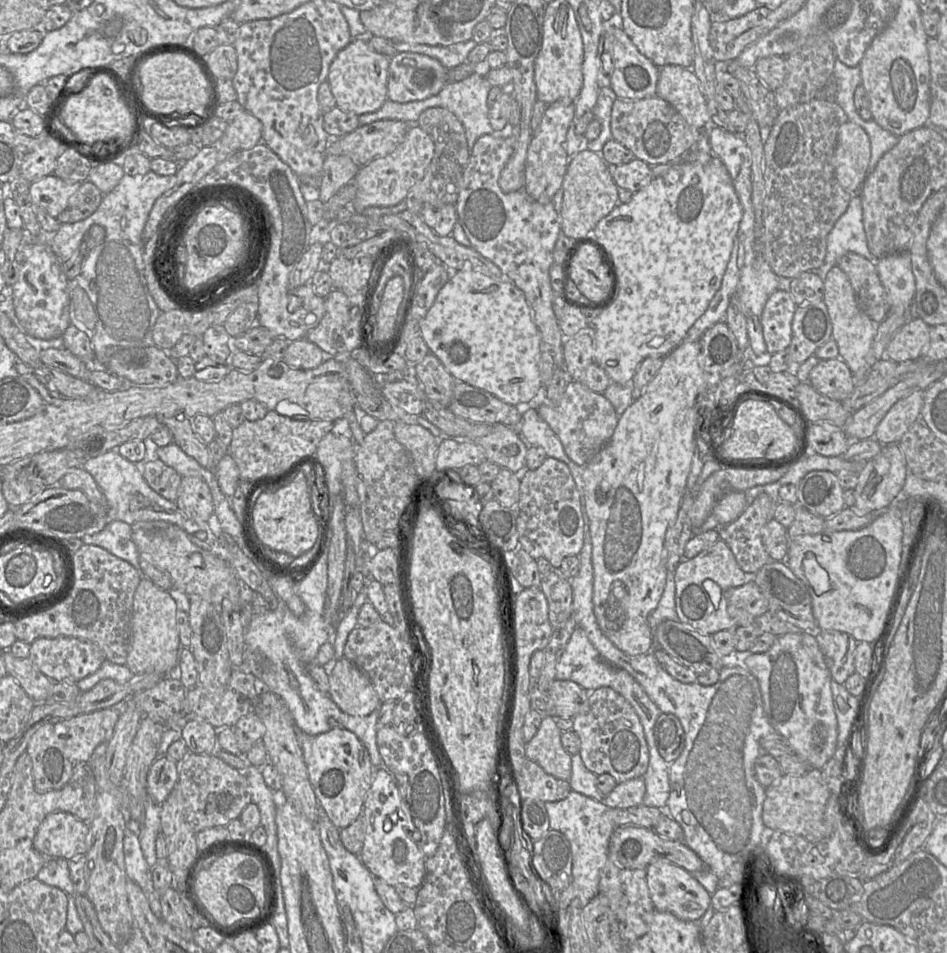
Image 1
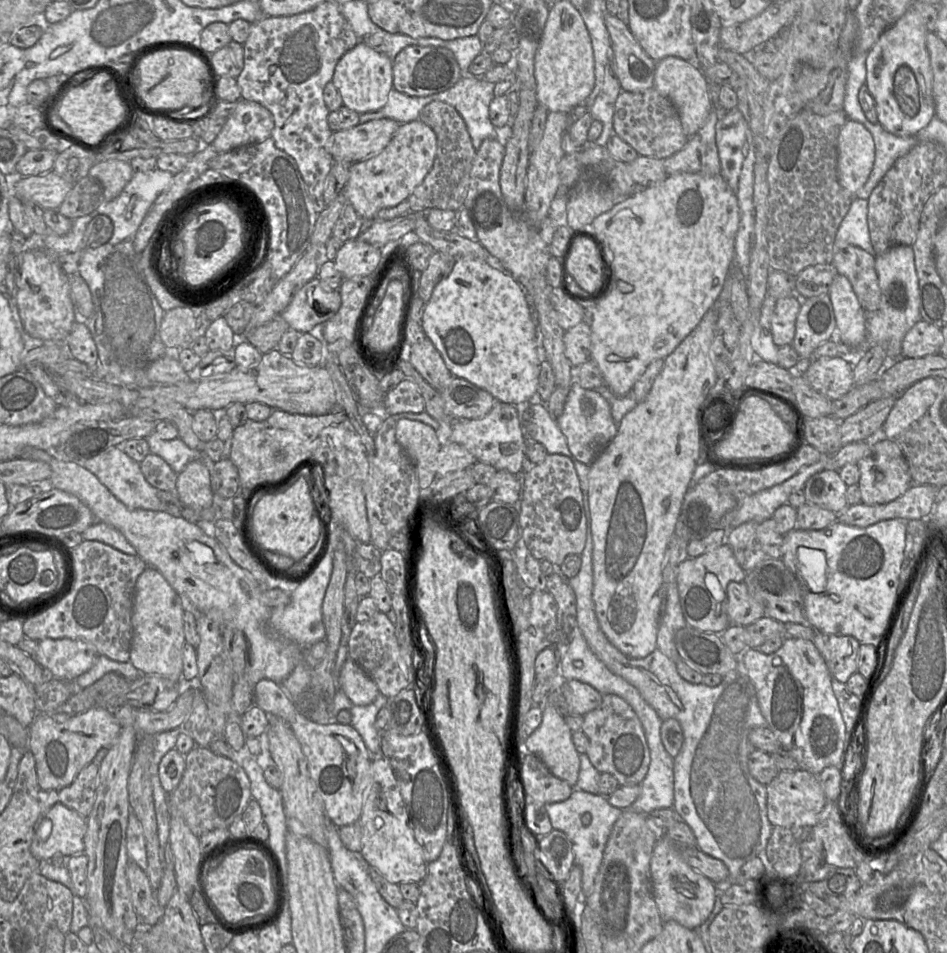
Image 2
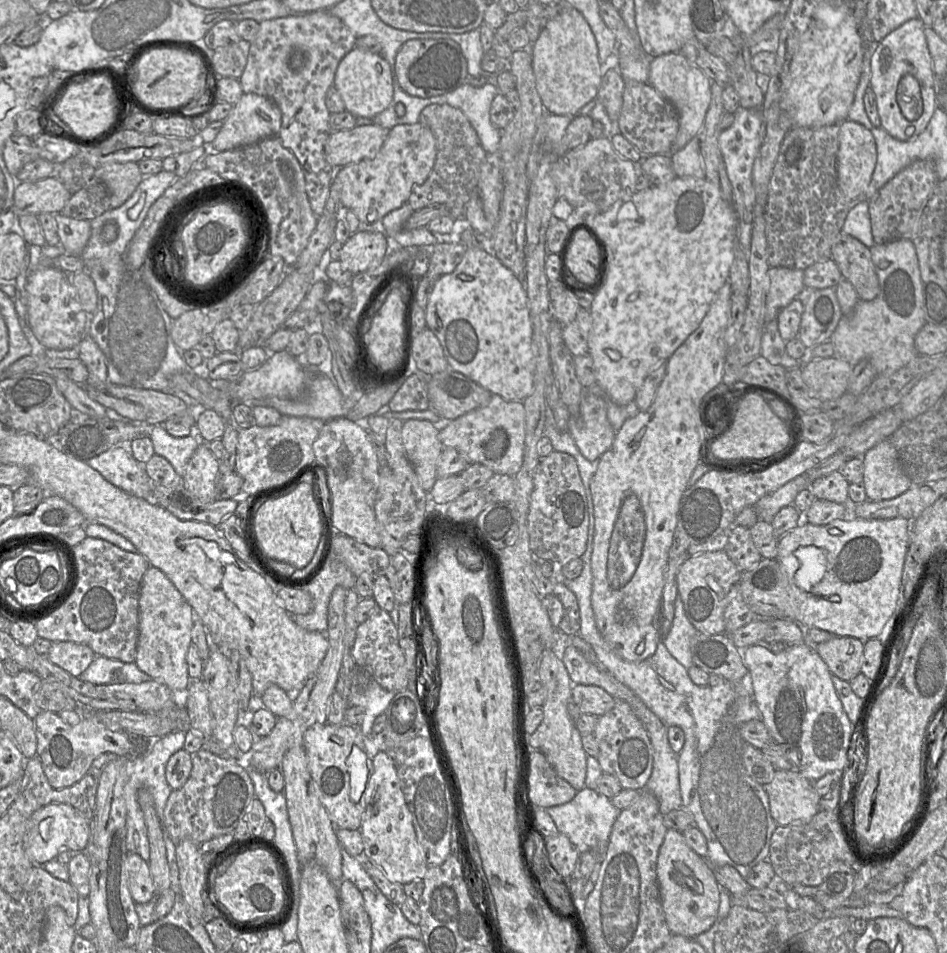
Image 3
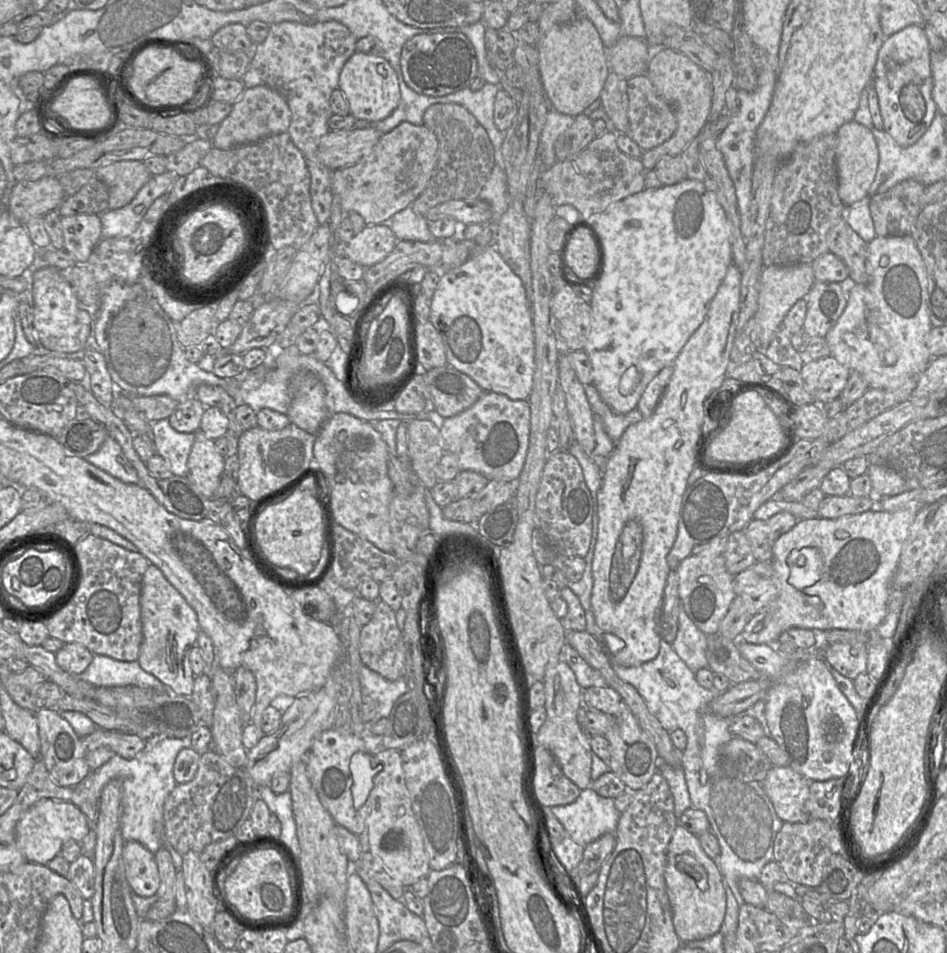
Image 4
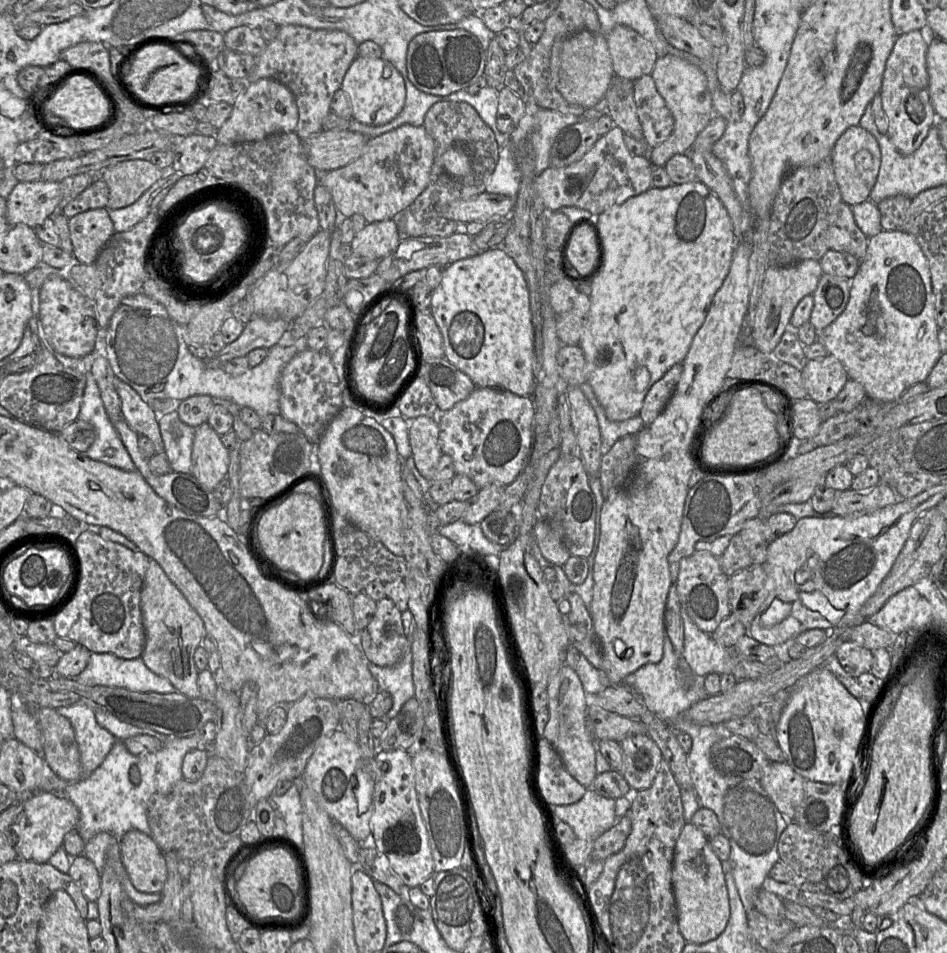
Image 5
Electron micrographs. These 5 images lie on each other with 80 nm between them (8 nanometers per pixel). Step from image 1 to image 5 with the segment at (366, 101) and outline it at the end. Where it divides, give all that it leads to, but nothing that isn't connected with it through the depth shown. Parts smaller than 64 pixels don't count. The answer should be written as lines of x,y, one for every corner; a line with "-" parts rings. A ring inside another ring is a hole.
357,56
343,78
341,90
350,100
353,119
366,125
387,124
402,111
405,104
404,80
397,69
382,57

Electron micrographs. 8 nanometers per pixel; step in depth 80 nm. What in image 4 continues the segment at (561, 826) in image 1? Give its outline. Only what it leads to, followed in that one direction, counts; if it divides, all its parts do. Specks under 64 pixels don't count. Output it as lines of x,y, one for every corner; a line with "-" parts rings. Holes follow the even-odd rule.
592,788
581,790
574,802
553,806
550,811
564,826
569,837
582,846
606,833
614,833
620,817
614,799
598,795

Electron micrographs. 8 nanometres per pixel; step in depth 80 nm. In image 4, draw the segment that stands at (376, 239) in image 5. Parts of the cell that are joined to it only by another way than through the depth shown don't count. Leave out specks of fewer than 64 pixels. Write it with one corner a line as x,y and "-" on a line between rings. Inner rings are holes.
387,224
367,225
347,244
347,258
369,268
384,260
397,241

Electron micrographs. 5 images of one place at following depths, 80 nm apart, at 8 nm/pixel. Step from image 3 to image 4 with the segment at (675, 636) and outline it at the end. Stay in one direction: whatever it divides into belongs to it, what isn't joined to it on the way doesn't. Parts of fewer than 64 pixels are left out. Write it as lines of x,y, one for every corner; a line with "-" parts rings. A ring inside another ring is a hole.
679,603
678,631
672,647
688,668
696,673
707,667
707,635
687,615
684,604

